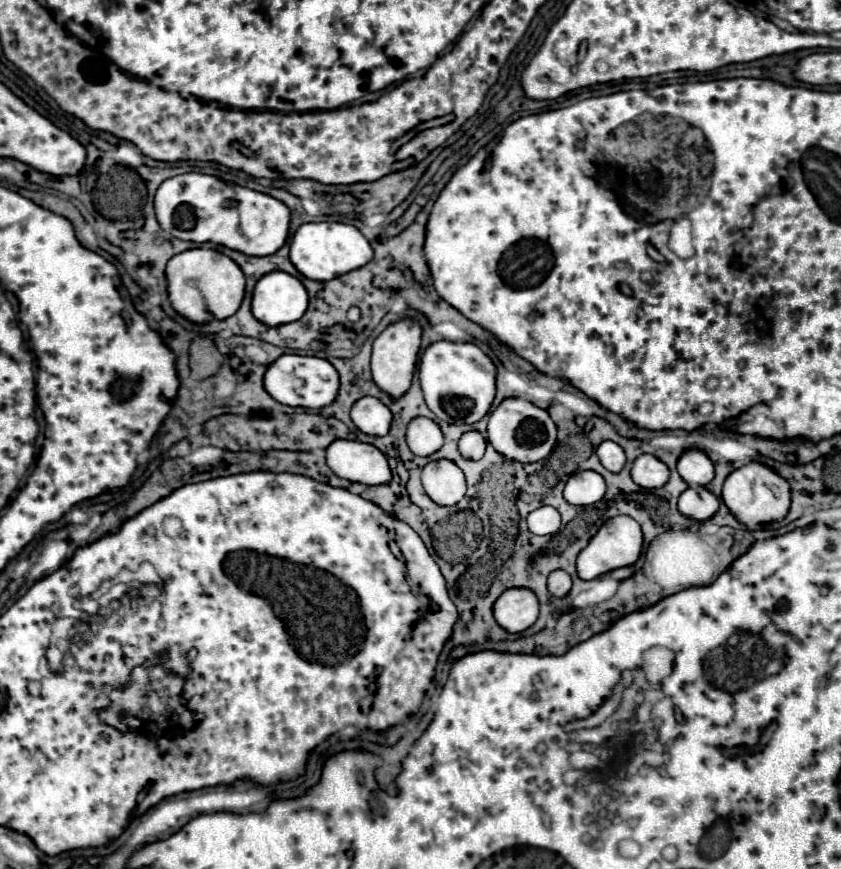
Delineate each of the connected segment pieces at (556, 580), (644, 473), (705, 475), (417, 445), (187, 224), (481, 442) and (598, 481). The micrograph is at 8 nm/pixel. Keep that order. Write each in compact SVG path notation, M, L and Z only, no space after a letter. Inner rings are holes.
M553 571L549 575L549 593L553 597L565 597L571 591L571 577L565 571Z
M641 455L633 463L631 477L633 477L633 481L641 489L651 491L651 489L663 487L669 481L669 469L657 457L653 457L653 455Z
M689 449L681 455L677 473L689 487L707 487L713 479L713 463L703 451Z
M415 417L407 427L407 445L415 455L429 457L443 447L443 433L435 421Z
M183 173L165 179L155 195L155 215L161 229L177 239L193 243L209 241L251 257L265 257L279 251L287 241L291 219L287 205L271 195L247 187L229 187L217 177L201 173ZM235 191L239 191L239 197ZM227 203L235 203L235 207L225 207Z
M469 431L459 439L459 451L465 459L473 459L473 461L481 459L485 453L485 447L487 447L487 439L479 431Z
M583 471L583 473L575 473L569 477L563 495L571 505L585 507L585 505L593 505L593 503L601 501L605 491L607 491L607 487L599 473Z

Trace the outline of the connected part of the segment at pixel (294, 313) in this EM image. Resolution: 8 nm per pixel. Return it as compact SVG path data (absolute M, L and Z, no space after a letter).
M271 271L257 281L251 301L251 311L257 321L279 327L301 319L305 309L307 291L297 277L285 271Z

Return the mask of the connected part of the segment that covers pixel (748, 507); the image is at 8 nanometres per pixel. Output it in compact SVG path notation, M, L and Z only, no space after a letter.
M753 461L733 471L725 479L721 499L739 523L747 527L759 527L759 525L769 525L785 519L791 503L791 489L789 489L789 483L783 477L779 477L773 469Z

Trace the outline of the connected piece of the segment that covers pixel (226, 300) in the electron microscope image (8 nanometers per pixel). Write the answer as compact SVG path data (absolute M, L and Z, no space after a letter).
M187 249L169 259L167 291L171 307L191 323L209 323L215 319L227 319L233 315L245 293L245 275L227 255L213 249Z

